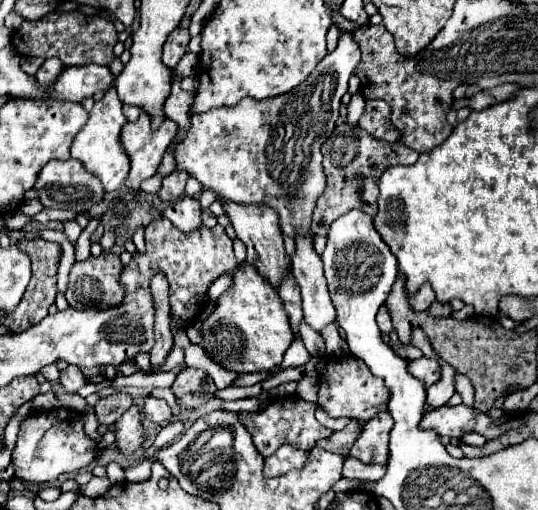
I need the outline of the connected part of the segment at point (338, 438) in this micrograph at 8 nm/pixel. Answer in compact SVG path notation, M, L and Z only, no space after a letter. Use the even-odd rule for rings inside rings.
M352 419L342 431L332 433L328 439L320 439L320 441L318 441L318 447L328 449L328 451L332 451L332 453L340 453L340 455L346 457L348 449L354 445L354 441L356 441L358 435L362 433L362 429L364 429L364 423Z

